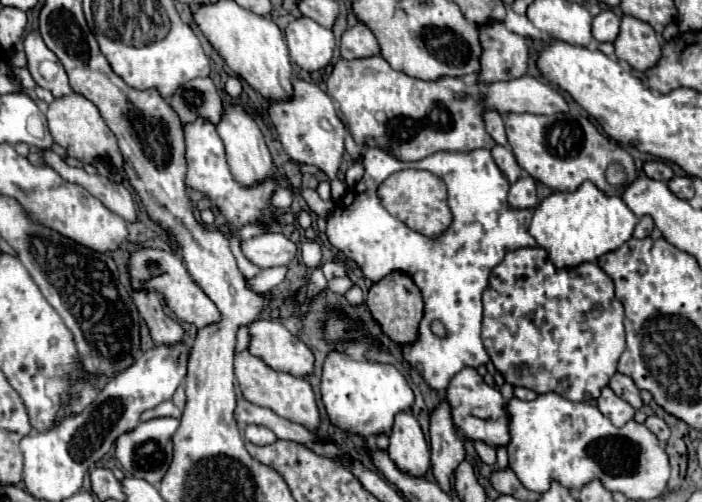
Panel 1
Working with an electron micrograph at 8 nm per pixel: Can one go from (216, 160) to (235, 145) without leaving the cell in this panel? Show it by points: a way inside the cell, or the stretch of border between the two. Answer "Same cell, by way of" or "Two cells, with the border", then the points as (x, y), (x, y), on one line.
Two cells, with the border (216, 126), (218, 135), (224, 142), (230, 171), (238, 183), (241, 183), (243, 186), (253, 187), (277, 177)

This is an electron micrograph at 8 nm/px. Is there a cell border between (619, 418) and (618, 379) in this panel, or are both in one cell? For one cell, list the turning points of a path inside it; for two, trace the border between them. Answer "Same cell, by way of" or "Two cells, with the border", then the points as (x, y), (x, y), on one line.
Two cells, with the border (608, 386), (618, 397), (627, 401), (636, 410)

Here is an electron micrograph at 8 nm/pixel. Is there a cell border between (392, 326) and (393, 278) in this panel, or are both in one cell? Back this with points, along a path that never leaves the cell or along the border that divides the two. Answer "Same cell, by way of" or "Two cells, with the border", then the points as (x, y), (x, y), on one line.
Same cell, by way of (388, 327)

